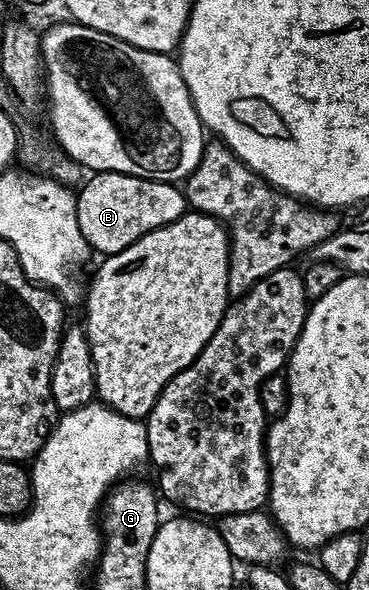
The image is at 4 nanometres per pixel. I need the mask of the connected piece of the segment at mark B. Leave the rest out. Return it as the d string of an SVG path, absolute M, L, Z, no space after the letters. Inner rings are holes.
M96 172L79 187L76 211L78 228L82 228L89 247L100 256L107 256L122 252L134 240L181 218L186 213L186 199L183 189L170 182L118 172Z

